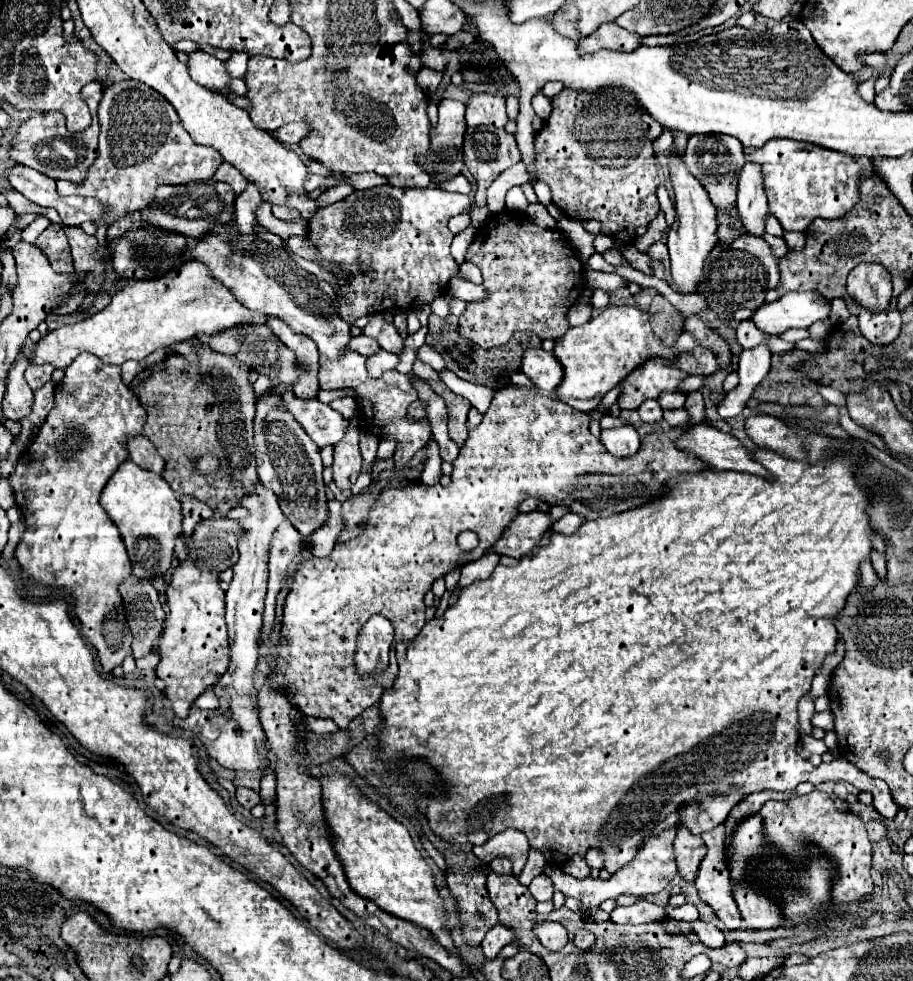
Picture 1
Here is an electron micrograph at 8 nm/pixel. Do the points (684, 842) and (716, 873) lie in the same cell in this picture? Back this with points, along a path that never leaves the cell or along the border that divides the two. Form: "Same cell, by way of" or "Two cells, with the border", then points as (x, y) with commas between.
Two cells, with the border (693, 882), (696, 879), (698, 868), (700, 867), (702, 860), (706, 857), (707, 854), (707, 846), (705, 840), (702, 840), (701, 835)

